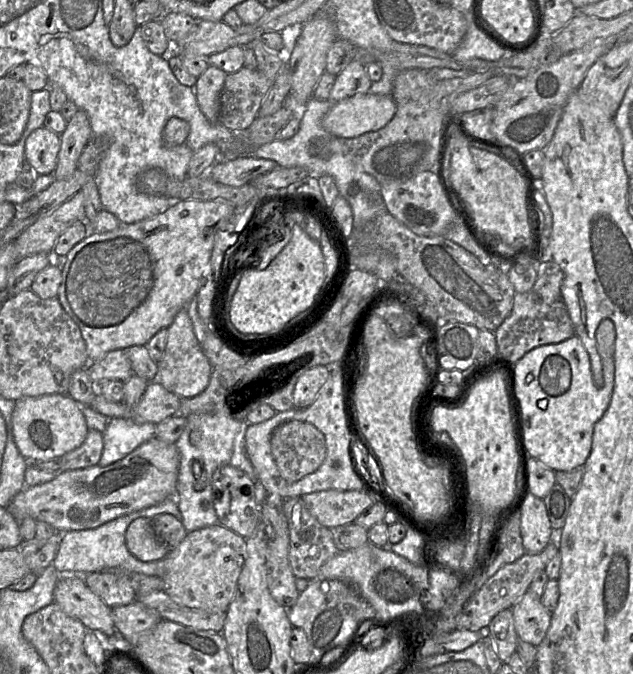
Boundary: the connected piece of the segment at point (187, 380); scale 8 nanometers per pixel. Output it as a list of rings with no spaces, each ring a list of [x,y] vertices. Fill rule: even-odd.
[[[186,308],[181,309],[167,328],[166,348],[158,362],[158,381],[181,399],[191,398],[205,390],[213,370],[198,342]]]

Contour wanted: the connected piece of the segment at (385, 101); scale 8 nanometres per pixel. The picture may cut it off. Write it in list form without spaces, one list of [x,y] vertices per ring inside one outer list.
[[[357,94],[333,103],[322,126],[334,137],[354,138],[383,128],[396,111],[391,95]]]

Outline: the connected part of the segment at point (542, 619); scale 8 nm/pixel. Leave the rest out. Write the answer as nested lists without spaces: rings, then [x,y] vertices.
[[[528,590],[511,608],[519,640],[538,646],[551,623],[551,612],[541,603],[541,597]]]

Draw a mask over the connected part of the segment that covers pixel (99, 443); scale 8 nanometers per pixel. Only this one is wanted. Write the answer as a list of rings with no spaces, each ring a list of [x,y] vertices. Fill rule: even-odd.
[[[89,429],[83,444],[61,457],[62,471],[84,469],[99,463],[104,449],[103,433]]]

